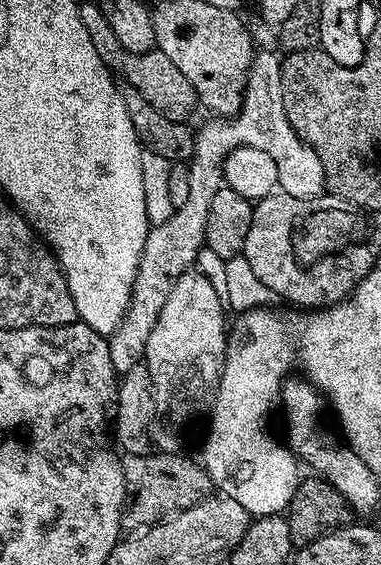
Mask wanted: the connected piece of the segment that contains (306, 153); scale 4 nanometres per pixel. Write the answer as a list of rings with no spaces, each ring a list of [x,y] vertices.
[[[273,50],[255,51],[240,111],[227,120],[208,120],[212,122],[195,131],[196,143],[192,145],[192,156],[187,163],[190,176],[189,195],[186,196],[185,203],[173,211],[170,220],[162,226],[152,226],[149,229],[124,318],[116,331],[107,337],[110,362],[117,375],[122,376],[131,368],[141,365],[146,342],[161,314],[162,305],[166,304],[177,280],[193,267],[191,265],[205,247],[206,221],[210,214],[211,201],[222,185],[226,155],[243,146],[258,148],[258,152],[266,152],[270,155],[270,160],[274,160],[274,165],[278,168],[278,187],[283,193],[298,196],[298,200],[319,198],[325,193],[326,179],[322,160],[296,130],[292,129],[286,109],[283,108],[280,79],[282,58]]]

